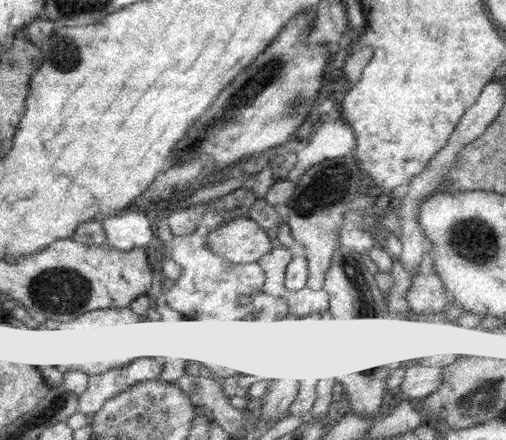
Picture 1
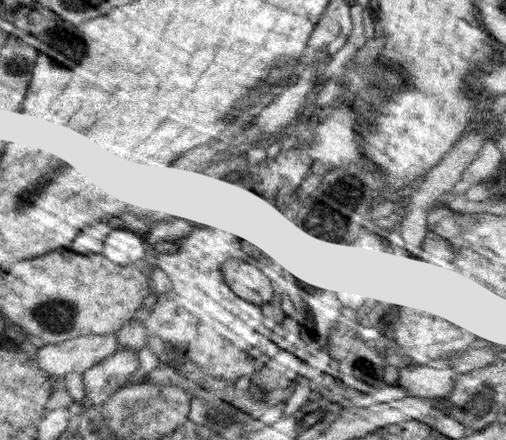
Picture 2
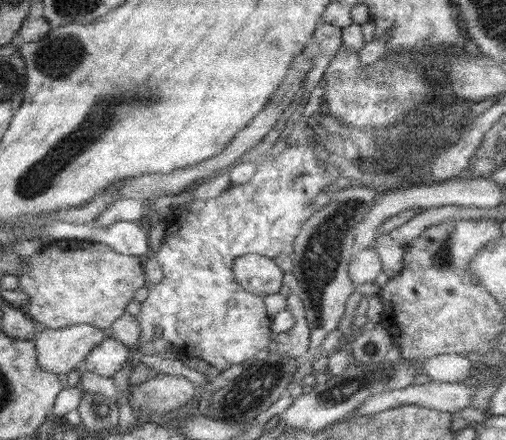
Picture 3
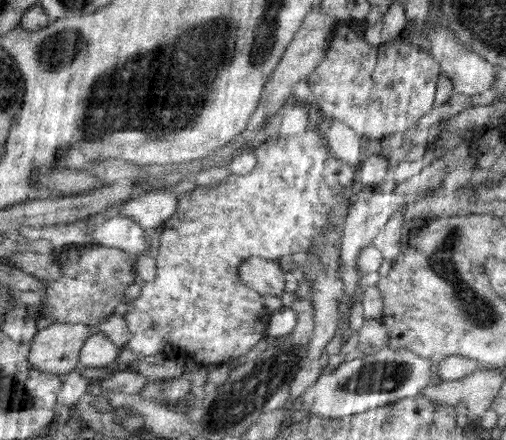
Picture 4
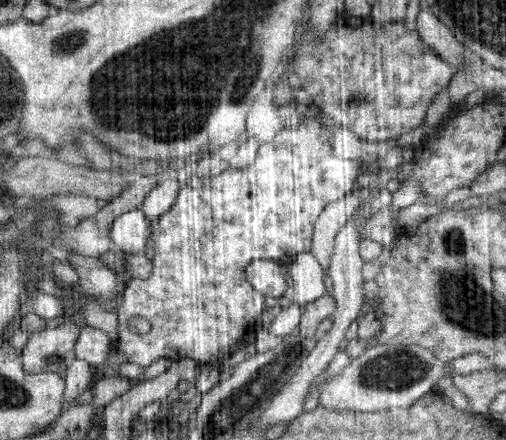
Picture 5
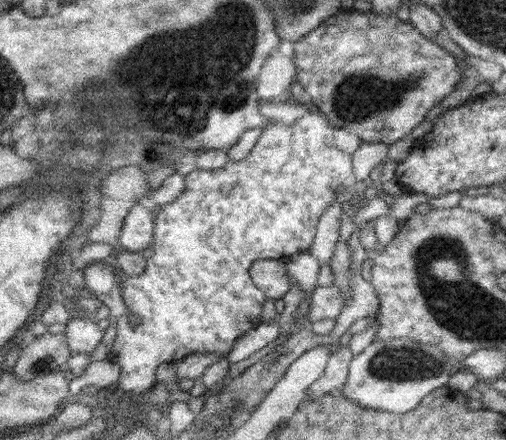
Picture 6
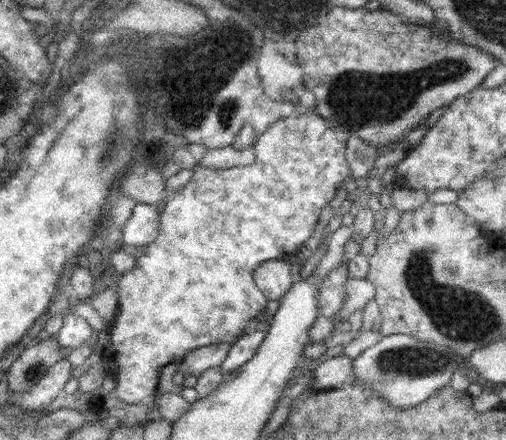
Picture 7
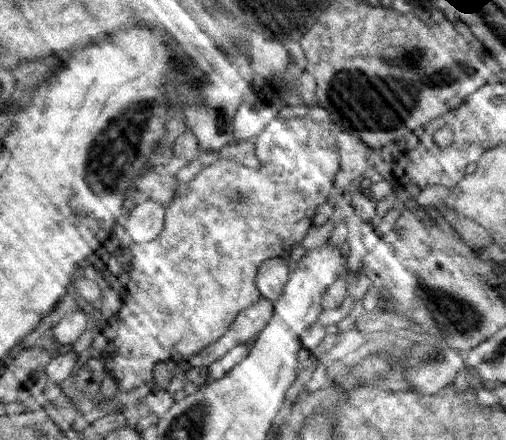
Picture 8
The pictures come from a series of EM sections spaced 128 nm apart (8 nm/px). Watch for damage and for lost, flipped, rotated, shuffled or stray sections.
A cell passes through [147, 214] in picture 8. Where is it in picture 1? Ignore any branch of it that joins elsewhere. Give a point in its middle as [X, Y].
[130, 229]

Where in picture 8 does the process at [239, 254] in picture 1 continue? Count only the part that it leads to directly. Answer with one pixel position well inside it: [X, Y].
[272, 276]

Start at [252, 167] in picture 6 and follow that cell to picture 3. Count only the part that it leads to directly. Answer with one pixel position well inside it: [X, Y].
[202, 310]

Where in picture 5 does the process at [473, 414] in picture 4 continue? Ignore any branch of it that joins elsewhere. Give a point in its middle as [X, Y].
[480, 388]

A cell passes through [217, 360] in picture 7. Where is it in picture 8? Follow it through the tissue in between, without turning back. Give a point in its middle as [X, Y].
[246, 327]

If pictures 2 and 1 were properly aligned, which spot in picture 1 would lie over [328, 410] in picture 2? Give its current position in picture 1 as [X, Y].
[333, 415]

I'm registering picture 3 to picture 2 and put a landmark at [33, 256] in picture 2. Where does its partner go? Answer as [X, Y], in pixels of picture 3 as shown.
[36, 246]

